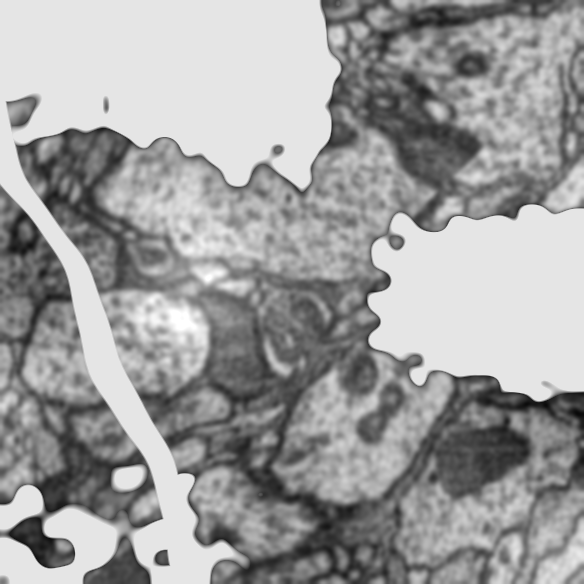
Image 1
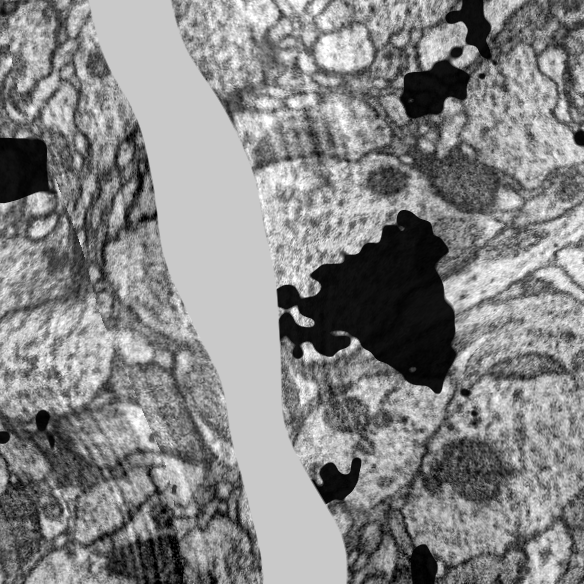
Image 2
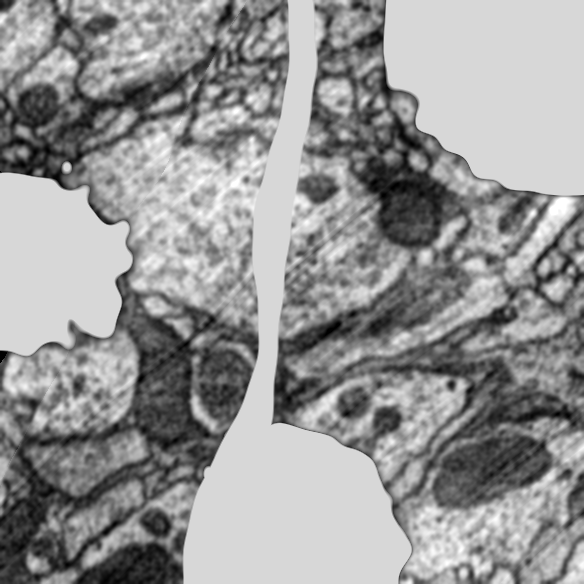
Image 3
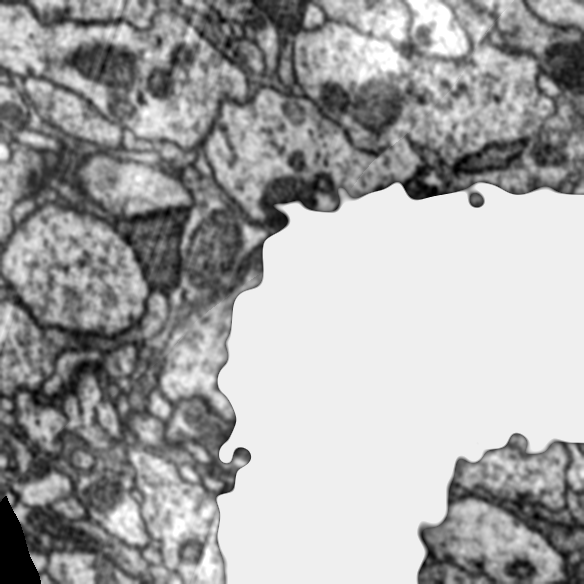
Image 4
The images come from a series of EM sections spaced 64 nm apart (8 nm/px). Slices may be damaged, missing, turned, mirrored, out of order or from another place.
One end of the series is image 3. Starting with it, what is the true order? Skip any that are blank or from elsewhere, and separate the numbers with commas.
3, 1, 2, 4

